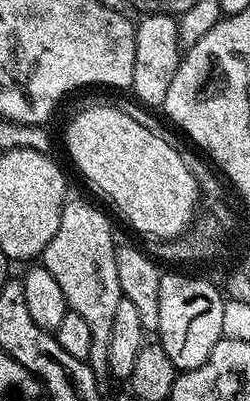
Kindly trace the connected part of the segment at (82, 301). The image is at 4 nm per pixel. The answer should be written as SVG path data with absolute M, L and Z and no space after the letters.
M70 199L62 206L60 227L56 227L56 235L52 235L52 243L48 243L48 247L44 247L40 258L40 264L48 271L52 271L56 283L60 283L60 288L64 290L64 299L69 312L81 315L84 318L84 323L88 323L90 332L88 364L98 375L105 374L108 370L108 339L112 339L112 323L116 320L116 306L123 297L120 291L120 275L116 275L117 254L118 249L116 244L114 245L114 229L110 226L105 211L97 209L90 201Z

